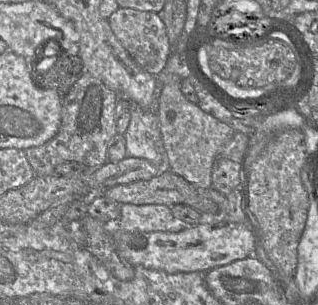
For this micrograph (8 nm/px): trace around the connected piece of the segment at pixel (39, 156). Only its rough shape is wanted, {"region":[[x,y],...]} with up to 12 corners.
{"region":[[83,73],[57,134],[24,150],[35,176],[66,161],[96,169],[117,134],[119,96]]}

